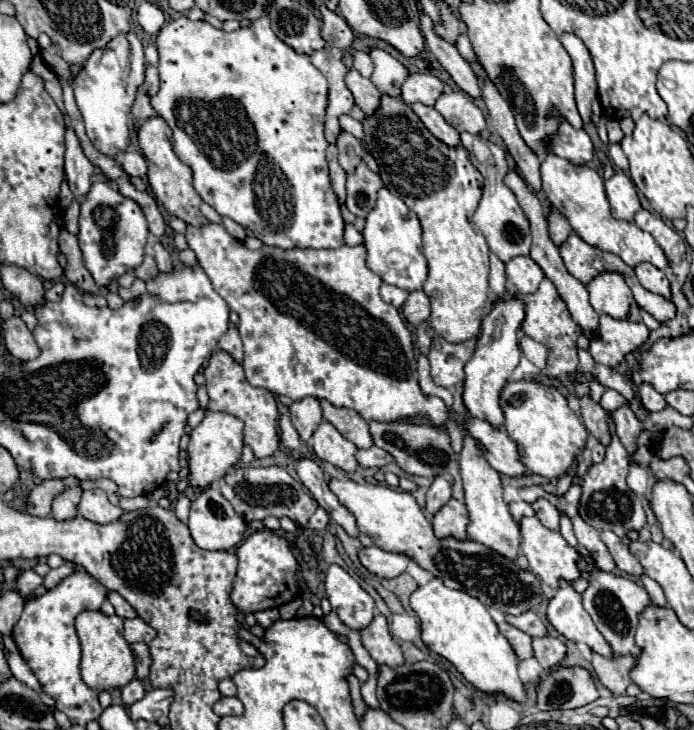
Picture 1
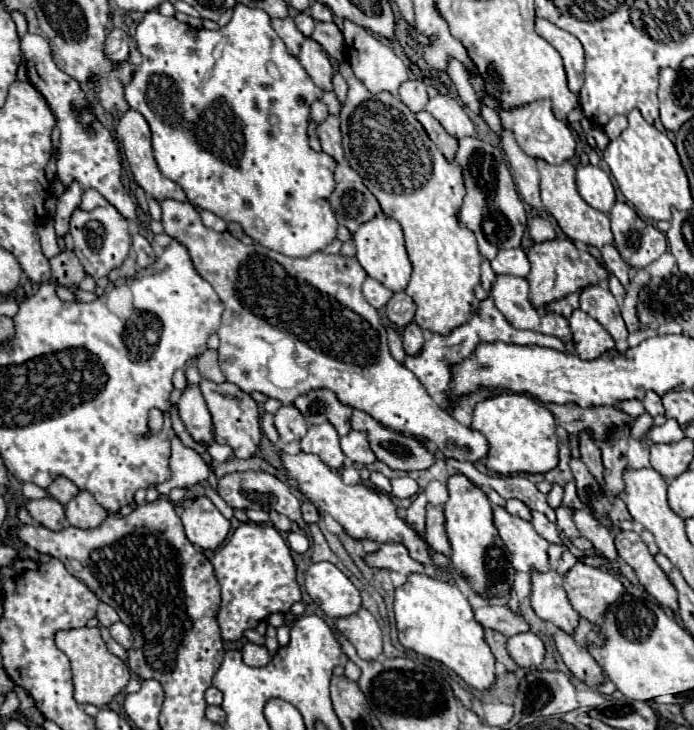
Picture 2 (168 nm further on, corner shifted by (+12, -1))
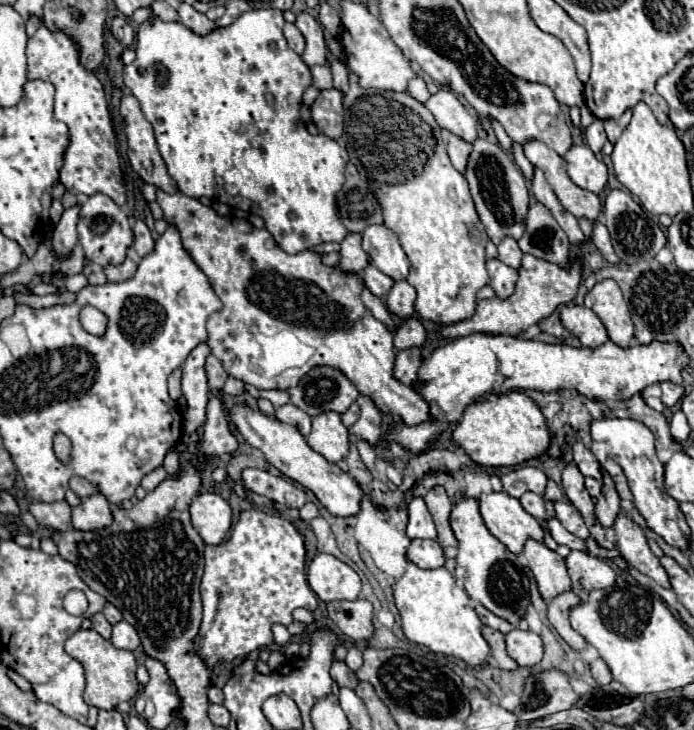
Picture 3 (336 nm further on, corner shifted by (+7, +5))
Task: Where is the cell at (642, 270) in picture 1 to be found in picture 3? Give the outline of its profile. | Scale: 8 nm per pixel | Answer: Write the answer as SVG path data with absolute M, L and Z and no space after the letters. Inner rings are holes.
M597 222L597 224L593 226L593 236L591 236L591 240L593 240L593 244L599 248L599 252L601 252L611 264L621 264L621 260L617 258L613 246L611 246L611 238L609 238L609 232L605 230L605 224Z

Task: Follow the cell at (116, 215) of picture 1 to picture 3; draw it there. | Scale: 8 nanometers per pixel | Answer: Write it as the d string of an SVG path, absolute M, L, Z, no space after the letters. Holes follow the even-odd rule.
M93 194L81 204L77 232L79 244L85 250L85 258L103 268L109 264L121 264L125 260L127 248L133 244L133 230L129 226L125 212L105 194Z

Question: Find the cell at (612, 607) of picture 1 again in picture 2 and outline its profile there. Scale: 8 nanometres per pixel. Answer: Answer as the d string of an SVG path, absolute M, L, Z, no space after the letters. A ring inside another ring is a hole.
M576 562L568 570L564 576L564 590L574 610L594 626L604 622L606 608L624 594L624 586L614 572L584 562Z

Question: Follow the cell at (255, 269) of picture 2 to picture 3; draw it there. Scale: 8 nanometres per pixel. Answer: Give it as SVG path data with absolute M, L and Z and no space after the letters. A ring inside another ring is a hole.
M157 190L157 204L163 208L165 220L179 230L185 250L207 274L213 290L223 302L223 310L213 314L207 322L207 344L211 352L221 360L229 376L257 388L289 390L297 386L297 382L309 370L313 370L313 366L333 366L335 370L341 370L363 396L371 398L383 414L395 416L407 426L417 426L421 422L433 420L433 416L429 414L429 404L421 398L421 394L415 388L405 386L403 382L397 382L397 378L393 378L393 334L379 320L375 320L361 302L363 280L359 274L345 272L339 266L325 266L321 262L321 254L313 250L291 256L275 244L273 236L265 228L257 230L247 220L241 220L237 216L219 216L213 208L203 206L197 198L189 198L181 192L167 194L163 190Z

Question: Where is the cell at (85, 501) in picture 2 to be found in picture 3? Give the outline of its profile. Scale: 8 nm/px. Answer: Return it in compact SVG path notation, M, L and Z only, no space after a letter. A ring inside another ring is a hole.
M91 494L81 504L73 506L73 528L77 530L101 530L111 524L109 502L103 494Z

